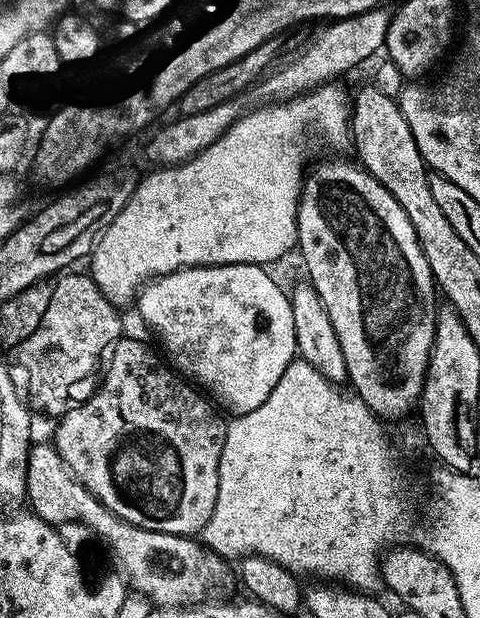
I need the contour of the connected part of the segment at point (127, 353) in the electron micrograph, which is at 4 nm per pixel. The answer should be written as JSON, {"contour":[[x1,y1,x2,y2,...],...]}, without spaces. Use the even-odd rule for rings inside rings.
{"contour":[[128,338,118,340,108,357,108,360,110,359,109,369,106,370,105,377,101,380,101,389,90,400,83,401,78,408,70,407,65,415,56,421,57,429,53,432,51,443,61,456,61,461,72,470,76,480,91,494,95,494,95,498,103,502,103,506,107,506,107,510,111,510,113,515,143,530,192,537,200,533,215,510,215,498,219,492,219,458,223,454,227,420,190,381,178,375,160,355,158,356,141,340,128,340]]}

